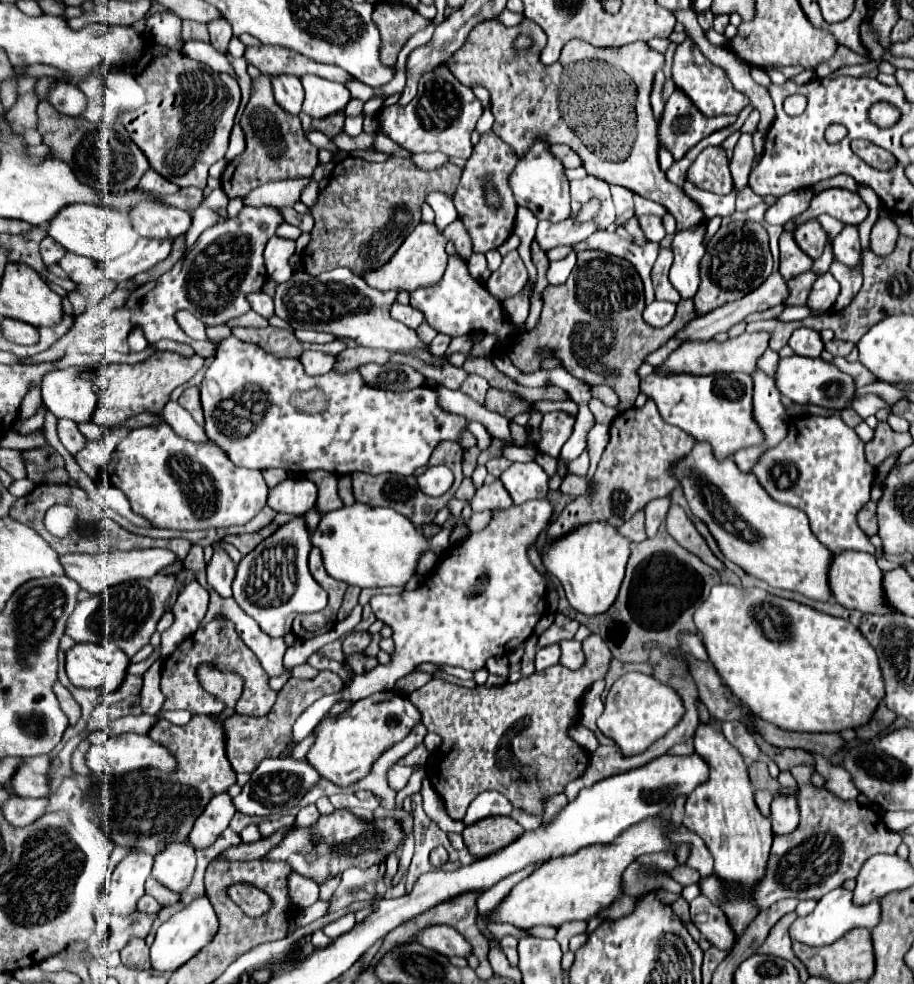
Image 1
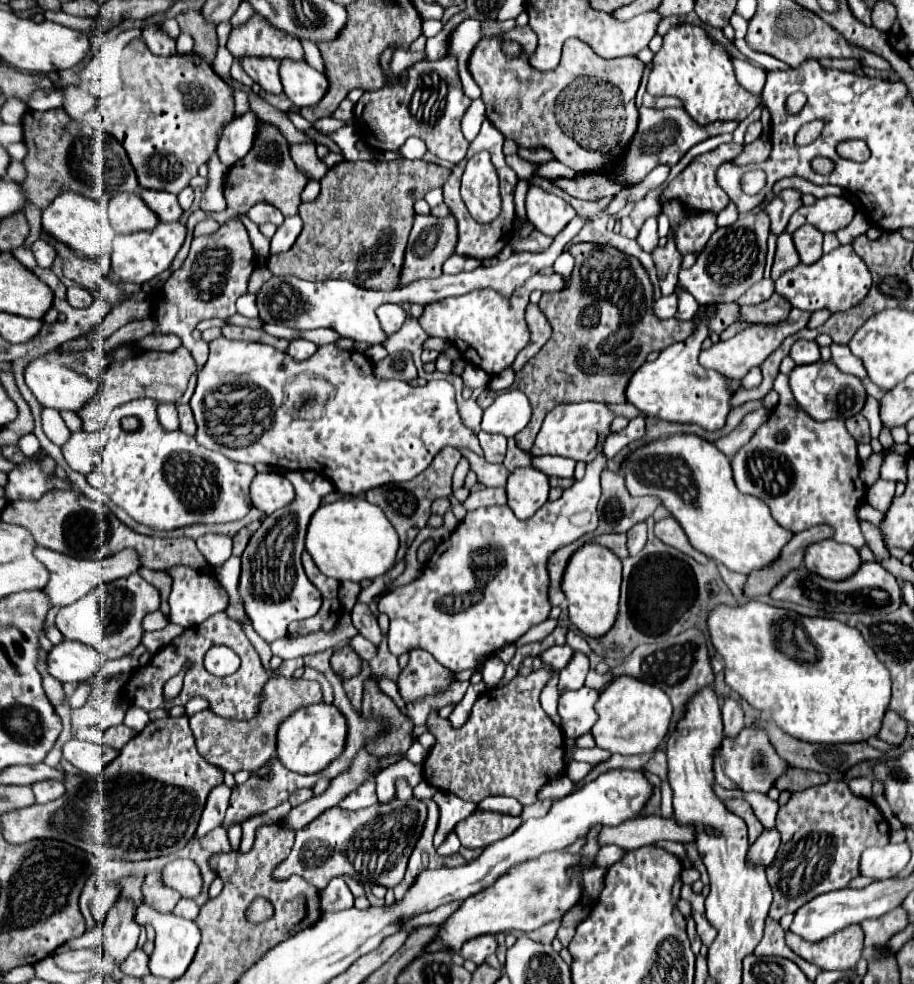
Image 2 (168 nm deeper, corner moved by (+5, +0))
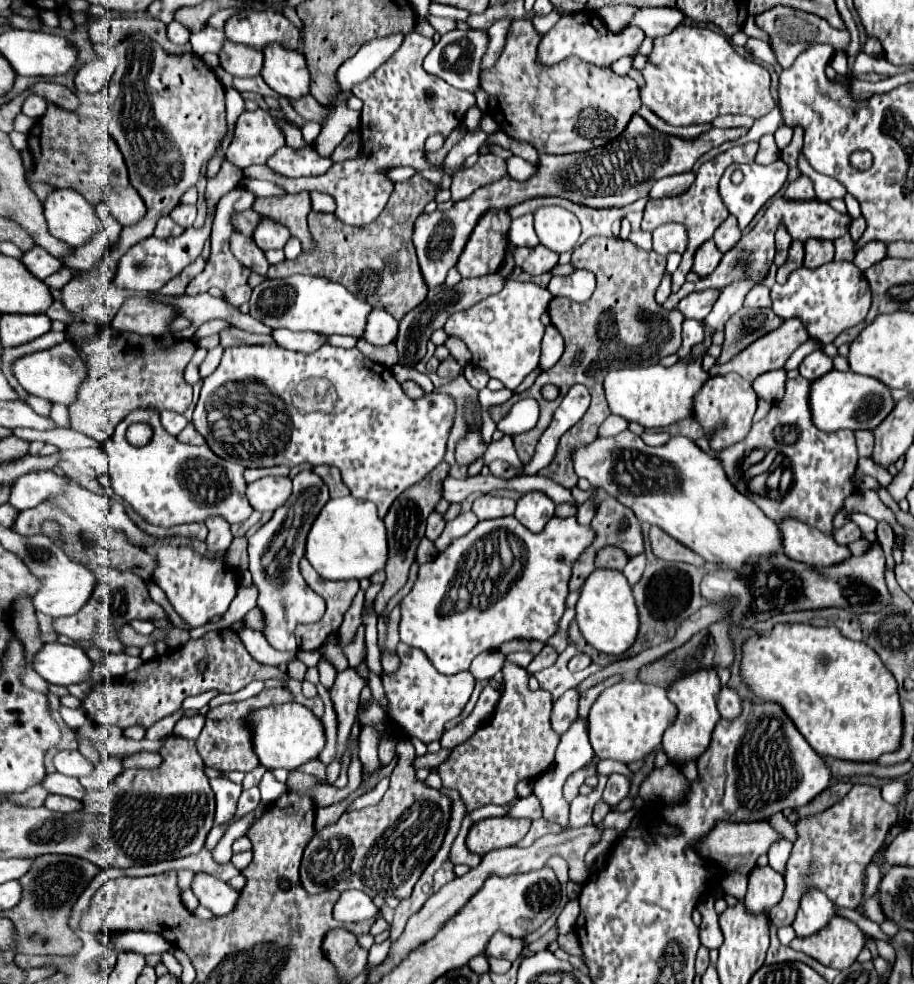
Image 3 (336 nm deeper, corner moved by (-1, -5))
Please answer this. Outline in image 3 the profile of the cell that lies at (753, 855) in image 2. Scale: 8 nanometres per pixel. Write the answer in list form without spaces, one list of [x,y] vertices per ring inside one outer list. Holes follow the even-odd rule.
[[[753,867],[753,871],[749,873],[749,887],[743,901],[751,913],[769,911],[781,901],[783,887],[783,875],[779,875],[779,871],[775,871],[773,867]]]

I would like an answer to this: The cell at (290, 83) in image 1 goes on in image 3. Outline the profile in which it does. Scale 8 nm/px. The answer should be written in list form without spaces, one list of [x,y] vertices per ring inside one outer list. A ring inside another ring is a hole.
[[[225,41],[221,53],[221,67],[233,77],[257,77],[263,69],[263,53],[255,51],[247,45],[233,45]]]

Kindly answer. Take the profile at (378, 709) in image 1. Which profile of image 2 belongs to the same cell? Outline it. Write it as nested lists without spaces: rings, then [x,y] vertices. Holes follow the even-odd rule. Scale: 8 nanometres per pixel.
[[[311,704],[289,714],[277,728],[277,760],[291,772],[321,772],[337,754],[341,754],[347,736],[347,722],[333,704]]]

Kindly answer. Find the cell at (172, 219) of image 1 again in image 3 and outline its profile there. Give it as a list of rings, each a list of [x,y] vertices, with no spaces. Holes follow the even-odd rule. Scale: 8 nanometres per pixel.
[[[133,187],[111,189],[107,193],[107,205],[109,205],[111,215],[121,223],[121,227],[131,227],[139,223],[139,219],[143,219],[147,211],[143,199]]]

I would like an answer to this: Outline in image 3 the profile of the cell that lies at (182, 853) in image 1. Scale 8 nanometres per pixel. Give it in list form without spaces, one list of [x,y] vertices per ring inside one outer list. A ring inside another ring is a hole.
[[[195,873],[191,889],[195,893],[195,897],[199,899],[199,903],[207,909],[213,911],[213,915],[227,915],[233,911],[239,891],[231,889],[225,881],[219,881],[215,877],[211,877],[209,873]]]

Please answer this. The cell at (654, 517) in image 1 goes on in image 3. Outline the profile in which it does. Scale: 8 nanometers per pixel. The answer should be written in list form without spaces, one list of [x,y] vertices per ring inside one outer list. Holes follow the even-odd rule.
[[[639,553],[639,555],[635,555],[635,559],[629,559],[629,563],[625,565],[623,573],[625,573],[627,581],[629,581],[631,585],[635,585],[635,583],[639,581],[643,569],[645,569],[645,553]]]

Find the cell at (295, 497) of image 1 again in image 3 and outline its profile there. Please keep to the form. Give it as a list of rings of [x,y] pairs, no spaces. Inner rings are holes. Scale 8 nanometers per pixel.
[[[263,477],[247,485],[247,499],[255,511],[277,511],[291,495],[289,477]]]

